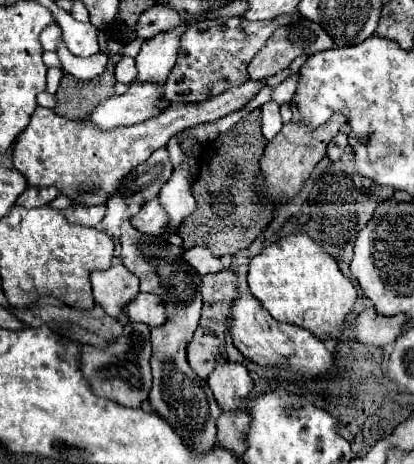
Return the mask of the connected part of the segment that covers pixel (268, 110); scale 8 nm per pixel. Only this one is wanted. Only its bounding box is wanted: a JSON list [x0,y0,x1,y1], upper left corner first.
[261,101,281,141]

